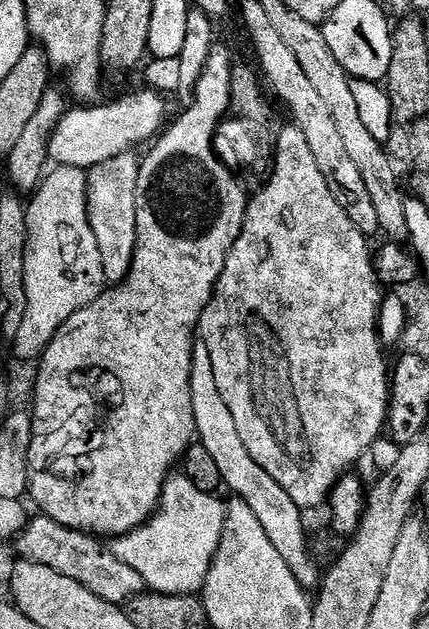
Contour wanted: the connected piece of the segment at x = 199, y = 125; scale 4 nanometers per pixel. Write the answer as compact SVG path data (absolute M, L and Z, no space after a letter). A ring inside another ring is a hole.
M215 48L211 51L209 60L201 72L201 80L197 80L195 97L186 103L184 110L187 111L175 123L172 121L154 139L153 145L150 147L152 150L148 152L147 158L145 154L145 157L139 163L139 175L137 176L137 248L133 252L133 264L129 268L127 278L121 283L104 289L97 300L93 300L88 306L81 308L81 312L69 316L69 320L55 333L53 340L47 345L47 349L43 351L41 361L38 363L40 366L35 380L35 392L31 406L29 405L33 434L49 432L53 428L63 428L65 422L67 422L67 416L71 416L77 410L77 406L83 406L83 400L87 398L87 390L83 388L83 382L85 382L83 378L85 378L85 372L89 368L93 368L93 366L110 367L114 374L118 375L120 382L123 382L126 399L125 408L121 411L121 422L125 430L127 426L127 434L118 432L108 436L105 447L97 455L95 463L80 477L77 488L73 488L69 494L63 494L59 497L62 505L58 507L57 514L60 514L58 514L58 517L65 520L66 525L73 527L74 530L81 530L92 536L104 536L103 534L118 536L127 534L130 530L136 530L139 526L144 526L152 514L159 509L159 498L163 495L163 485L166 484L169 475L176 469L177 463L182 459L184 452L192 446L197 438L195 421L193 420L192 396L189 392L189 380L191 379L191 365L193 364L193 356L197 345L199 321L205 312L205 308L215 296L215 285L225 268L225 260L229 256L233 244L237 244L237 236L241 236L241 228L247 215L249 201L248 191L242 181L236 178L233 171L215 155L214 148L215 130L219 127L220 122L227 117L227 109L231 103L232 65L233 57L231 58L229 51L221 50L221 48ZM139 334L159 334L159 338L139 338Z

